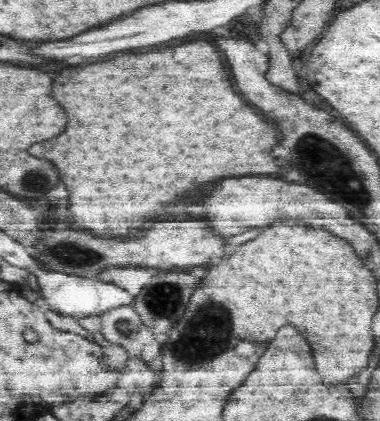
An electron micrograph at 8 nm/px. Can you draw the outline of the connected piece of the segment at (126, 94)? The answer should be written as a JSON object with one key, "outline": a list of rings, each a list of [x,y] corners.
{"outline":[[[198,38],[198,40],[186,42],[186,44],[178,44],[178,46],[172,46],[172,48],[164,48],[164,50],[148,50],[148,52],[136,52],[136,54],[122,54],[122,56],[116,56],[116,58],[112,58],[108,62],[98,62],[98,64],[88,64],[88,66],[70,66],[70,68],[62,70],[54,78],[54,82],[52,82],[52,96],[56,96],[56,100],[70,114],[68,128],[62,134],[50,138],[50,140],[42,140],[38,144],[32,144],[28,152],[32,156],[44,156],[44,158],[52,160],[60,168],[60,176],[62,176],[64,184],[70,190],[70,204],[72,204],[74,220],[80,226],[86,226],[86,228],[112,228],[112,226],[116,226],[114,222],[118,222],[118,220],[122,222],[122,218],[126,220],[126,214],[120,212],[122,206],[132,206],[132,210],[138,210],[138,204],[142,204],[142,206],[144,204],[150,206],[152,202],[156,204],[162,198],[178,196],[178,194],[186,192],[188,188],[194,188],[196,184],[204,184],[204,182],[210,182],[210,180],[220,178],[220,176],[238,176],[238,174],[246,174],[246,172],[252,172],[252,174],[272,174],[272,172],[278,172],[278,168],[274,166],[274,158],[272,156],[264,156],[264,154],[268,154],[278,144],[276,130],[272,130],[270,124],[252,106],[248,106],[240,98],[240,94],[234,92],[232,72],[224,64],[222,54],[208,40]]]}

